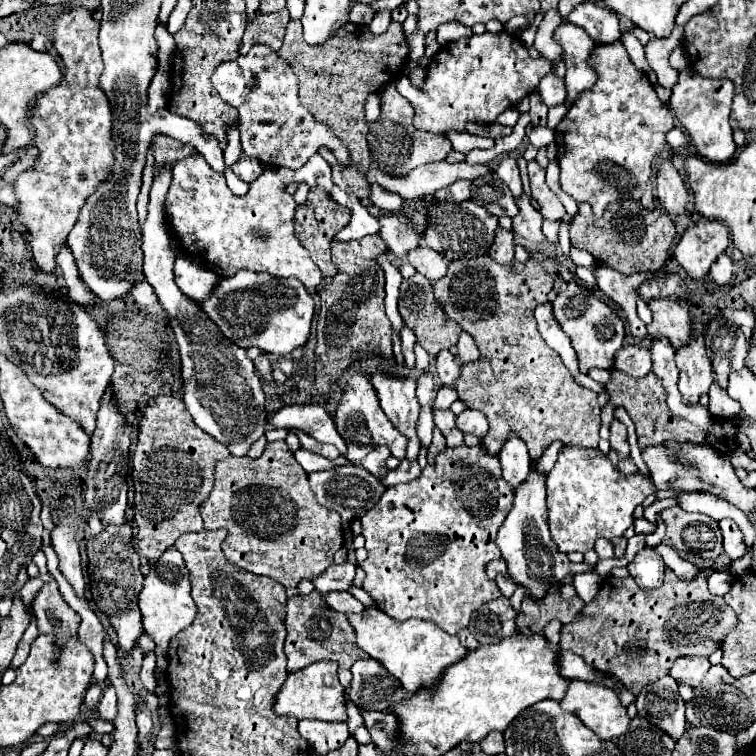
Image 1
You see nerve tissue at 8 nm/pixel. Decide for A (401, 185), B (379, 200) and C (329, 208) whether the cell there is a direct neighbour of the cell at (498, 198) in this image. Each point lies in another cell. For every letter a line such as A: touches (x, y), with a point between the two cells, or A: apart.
A: touches (481, 177)
B: apart
C: apart

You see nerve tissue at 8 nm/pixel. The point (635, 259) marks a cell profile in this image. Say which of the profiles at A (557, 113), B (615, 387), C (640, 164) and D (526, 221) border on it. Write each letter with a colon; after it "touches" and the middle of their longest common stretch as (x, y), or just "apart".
A: apart
B: apart
C: touches (613, 202)
D: apart

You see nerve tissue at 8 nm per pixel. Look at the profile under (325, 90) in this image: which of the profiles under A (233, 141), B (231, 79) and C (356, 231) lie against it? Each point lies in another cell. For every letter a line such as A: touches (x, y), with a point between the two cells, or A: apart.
A: apart
B: touches (318, 119)
C: touches (347, 191)

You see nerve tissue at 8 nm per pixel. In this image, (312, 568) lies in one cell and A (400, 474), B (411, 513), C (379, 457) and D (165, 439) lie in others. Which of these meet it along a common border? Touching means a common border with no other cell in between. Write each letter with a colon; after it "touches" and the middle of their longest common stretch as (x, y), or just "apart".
A: touches (322, 505)
B: apart
C: apart
D: touches (210, 491)

